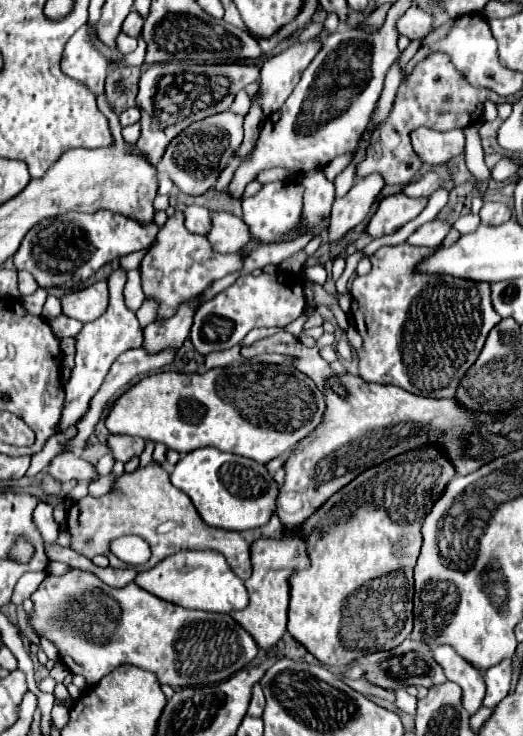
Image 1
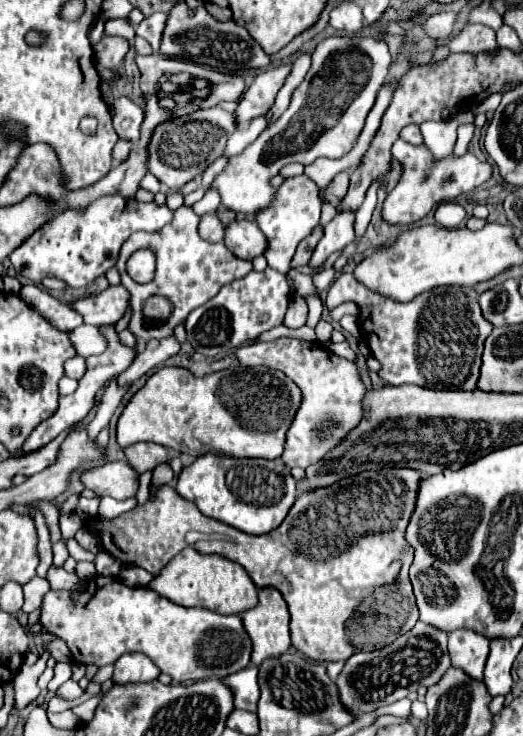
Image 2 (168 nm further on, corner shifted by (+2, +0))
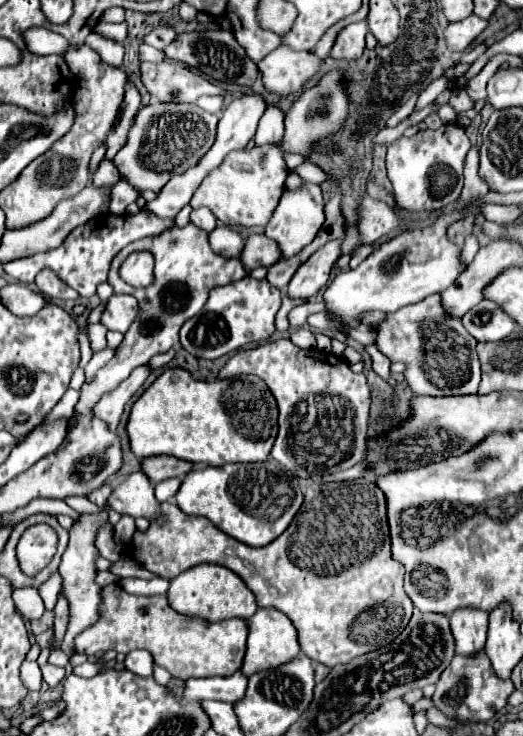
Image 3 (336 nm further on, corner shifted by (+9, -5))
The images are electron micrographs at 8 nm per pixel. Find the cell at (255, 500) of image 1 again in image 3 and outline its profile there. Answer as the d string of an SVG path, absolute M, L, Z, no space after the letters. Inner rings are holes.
M276 460L256 464L224 464L220 468L192 470L178 494L178 508L190 516L204 516L228 536L248 546L266 546L276 540L294 520L304 502L298 478L288 474Z

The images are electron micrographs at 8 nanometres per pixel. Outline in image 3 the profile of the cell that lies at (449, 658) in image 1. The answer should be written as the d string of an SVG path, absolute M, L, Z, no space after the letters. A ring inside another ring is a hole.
M458 608L452 612L450 626L456 638L458 654L474 654L484 648L488 632L488 614L480 608Z

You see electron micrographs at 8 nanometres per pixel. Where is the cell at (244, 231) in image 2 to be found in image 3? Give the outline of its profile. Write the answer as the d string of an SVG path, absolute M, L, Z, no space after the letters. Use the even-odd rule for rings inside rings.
M252 234L246 240L244 252L242 252L242 264L244 268L258 268L258 266L272 266L282 258L282 252L278 252L278 244L270 240L264 234Z

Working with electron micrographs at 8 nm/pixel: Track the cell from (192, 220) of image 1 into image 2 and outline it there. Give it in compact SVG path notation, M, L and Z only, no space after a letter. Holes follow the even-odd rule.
M207 213L199 221L199 235L211 243L223 241L223 223L217 219L215 213Z

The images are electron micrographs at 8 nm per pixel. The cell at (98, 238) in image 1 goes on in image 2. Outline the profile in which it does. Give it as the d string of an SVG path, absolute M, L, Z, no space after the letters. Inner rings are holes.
M103 195L85 211L65 211L53 221L41 225L31 237L11 253L17 273L39 285L45 277L57 277L67 287L85 287L99 275L105 275L117 263L121 243L135 231L159 231L173 219L167 205L139 203L123 195Z

